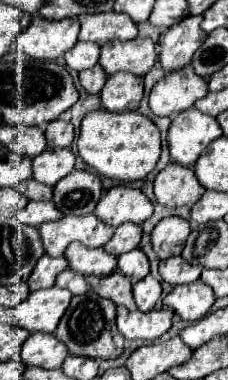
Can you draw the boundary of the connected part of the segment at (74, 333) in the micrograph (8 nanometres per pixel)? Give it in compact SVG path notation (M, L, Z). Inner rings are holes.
M94 291L72 297L70 307L66 309L66 313L58 323L56 337L64 341L64 345L68 347L68 353L94 357L94 359L96 357L116 359L122 353L122 345L124 345L124 337L116 329L116 305Z

